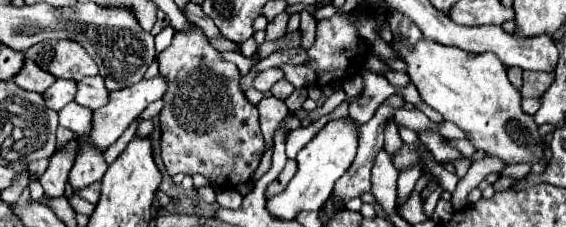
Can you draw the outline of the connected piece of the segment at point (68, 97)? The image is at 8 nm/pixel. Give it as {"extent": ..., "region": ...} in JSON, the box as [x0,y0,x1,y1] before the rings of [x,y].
{"extent":[42,80,76,110],"region":[[[56,80],[42,96],[46,106],[50,106],[52,110],[60,110],[64,104],[72,102],[76,94],[76,82],[74,80]]]}

